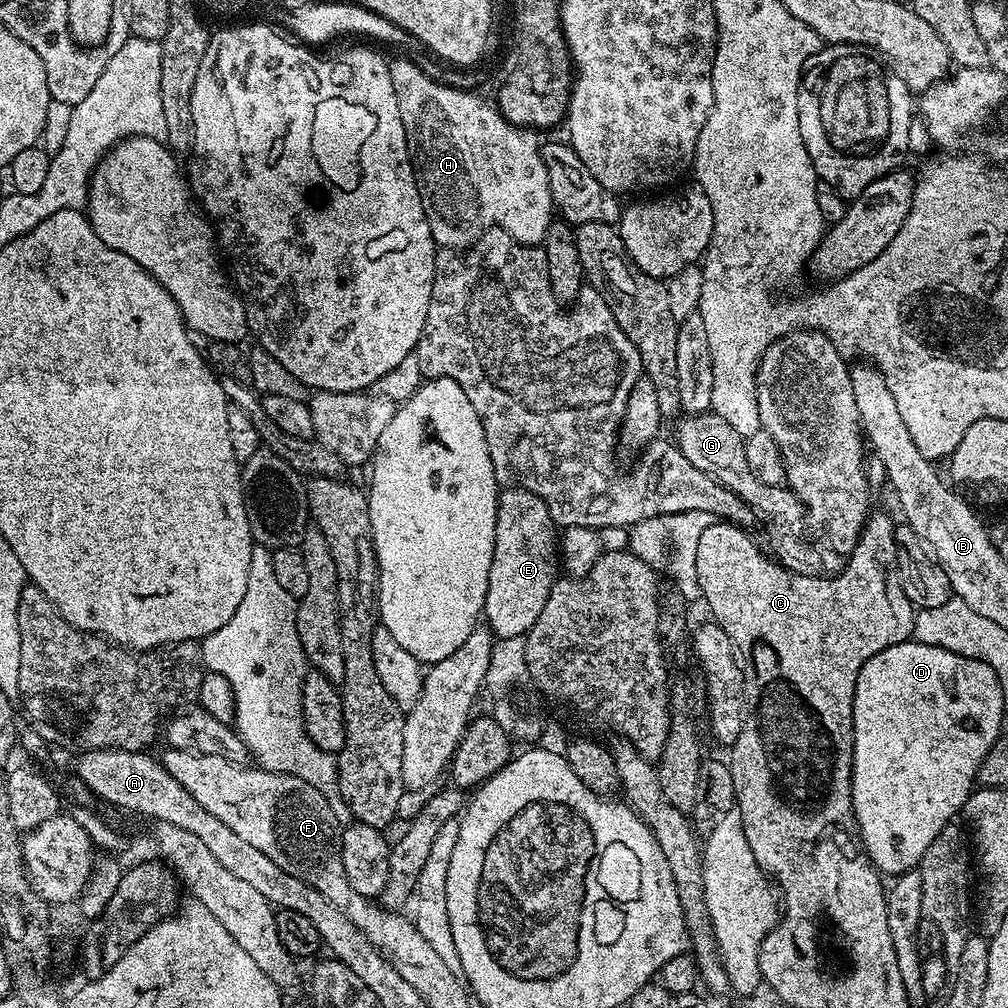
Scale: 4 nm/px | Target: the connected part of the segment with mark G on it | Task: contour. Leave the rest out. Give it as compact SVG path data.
M688 414L683 418L685 420L677 426L676 436L674 435L675 443L679 445L682 454L699 470L710 474L719 484L738 494L738 498L742 498L742 502L746 502L746 506L751 508L759 519L761 516L769 524L768 536L772 539L773 548L771 551L782 567L803 576L836 575L842 567L841 553L831 550L819 552L796 533L800 516L805 515L804 505L787 487L766 485L760 481L747 461L745 437L736 432L730 422L715 414Z

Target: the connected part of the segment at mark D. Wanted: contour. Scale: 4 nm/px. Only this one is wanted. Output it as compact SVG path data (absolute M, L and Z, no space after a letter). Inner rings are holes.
M903 640L898 646L890 646L862 666L856 683L856 693L852 699L852 815L855 827L858 829L858 840L869 860L872 861L876 871L888 878L895 878L904 872L911 872L917 867L926 854L926 846L938 838L938 834L946 825L953 823L952 816L961 811L968 797L974 791L980 767L994 742L1001 739L1000 727L1004 724L1004 711L1002 686L998 675L986 662L966 658L962 654L954 654L950 650L942 650L938 646L919 644L917 640Z

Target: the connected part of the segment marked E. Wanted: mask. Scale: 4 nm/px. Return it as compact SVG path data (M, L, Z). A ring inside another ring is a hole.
M504 488L497 495L494 554L487 584L486 602L482 609L485 623L495 637L508 639L527 635L534 622L538 620L538 616L542 614L546 598L549 597L549 592L558 576L556 568L558 572L559 562L558 528L550 518L549 508L544 500L524 488Z

